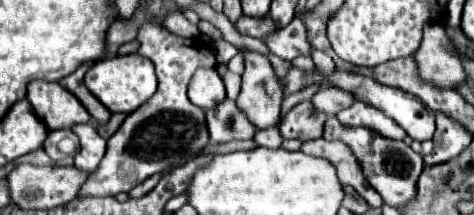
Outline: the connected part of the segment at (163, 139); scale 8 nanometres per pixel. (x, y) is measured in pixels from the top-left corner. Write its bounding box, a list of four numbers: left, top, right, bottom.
[78,25,216,197]

